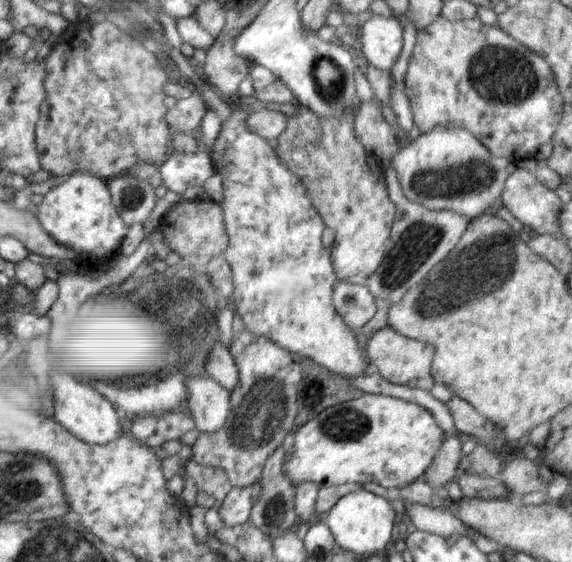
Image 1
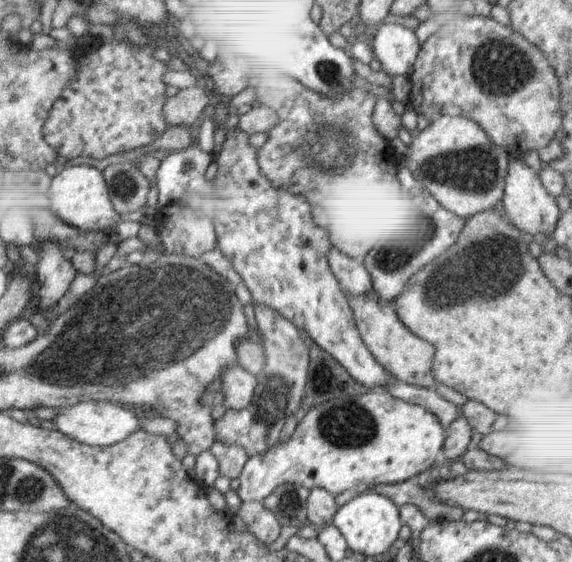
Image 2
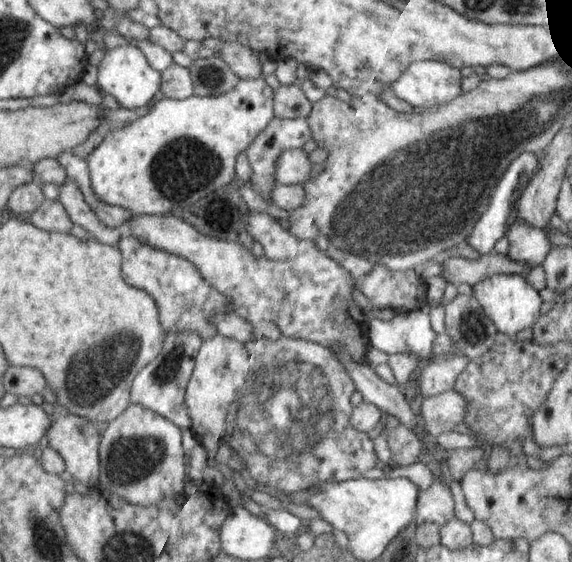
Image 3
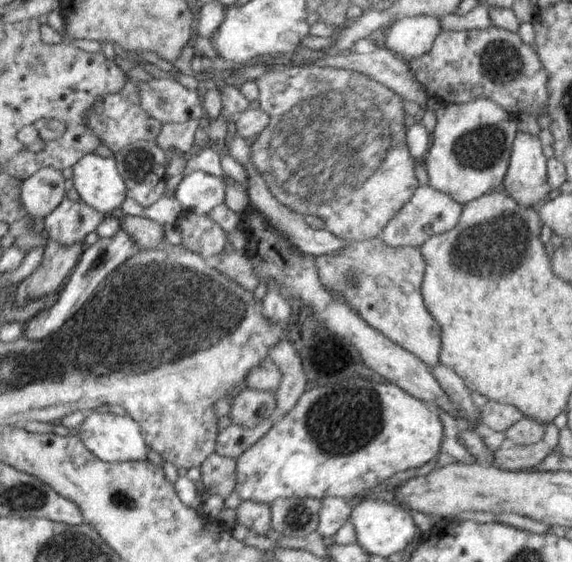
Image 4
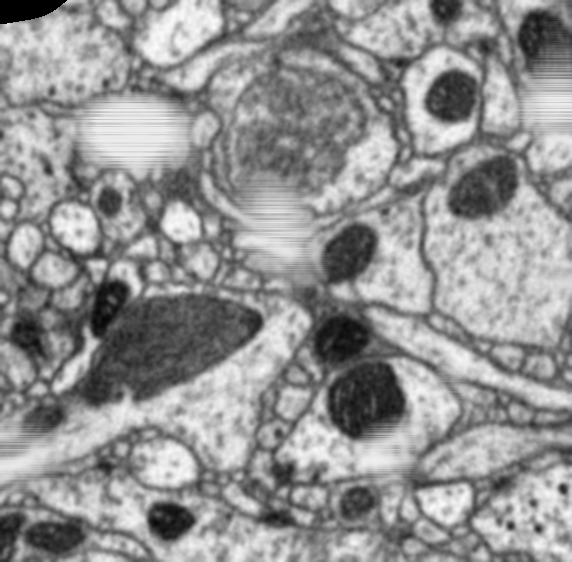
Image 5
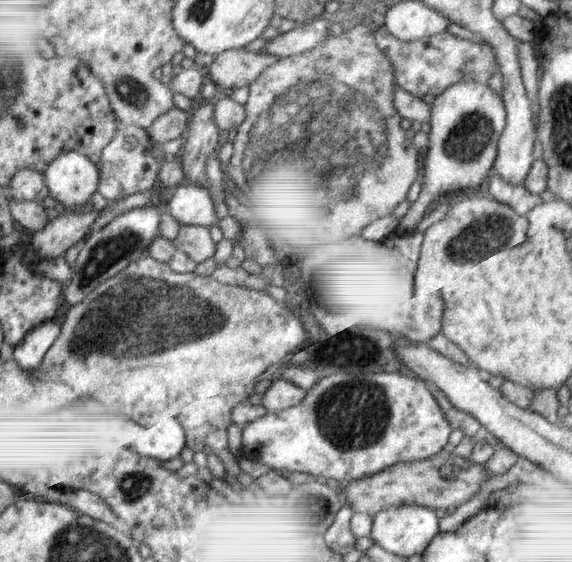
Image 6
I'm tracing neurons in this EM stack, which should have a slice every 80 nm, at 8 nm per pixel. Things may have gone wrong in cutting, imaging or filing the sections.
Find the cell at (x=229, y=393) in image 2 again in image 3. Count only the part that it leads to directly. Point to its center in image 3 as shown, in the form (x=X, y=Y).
(x=294, y=167)

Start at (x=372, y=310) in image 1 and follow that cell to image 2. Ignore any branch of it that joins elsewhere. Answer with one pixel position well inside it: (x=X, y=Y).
(x=352, y=277)

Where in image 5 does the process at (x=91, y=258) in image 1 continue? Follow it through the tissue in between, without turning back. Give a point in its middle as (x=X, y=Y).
(x=76, y=225)

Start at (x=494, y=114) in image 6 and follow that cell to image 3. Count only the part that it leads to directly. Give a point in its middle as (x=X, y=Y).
(x=141, y=459)

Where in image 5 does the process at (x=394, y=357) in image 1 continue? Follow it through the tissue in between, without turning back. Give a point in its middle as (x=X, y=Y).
(x=371, y=256)

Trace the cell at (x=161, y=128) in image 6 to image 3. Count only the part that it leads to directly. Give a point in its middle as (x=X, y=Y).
(x=438, y=376)

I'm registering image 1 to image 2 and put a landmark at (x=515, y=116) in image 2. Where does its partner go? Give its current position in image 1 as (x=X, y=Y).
(x=513, y=118)

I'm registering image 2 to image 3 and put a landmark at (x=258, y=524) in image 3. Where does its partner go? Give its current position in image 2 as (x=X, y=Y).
(x=386, y=50)

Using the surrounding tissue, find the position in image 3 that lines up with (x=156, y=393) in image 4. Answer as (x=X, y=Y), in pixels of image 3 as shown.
(x=386, y=138)

